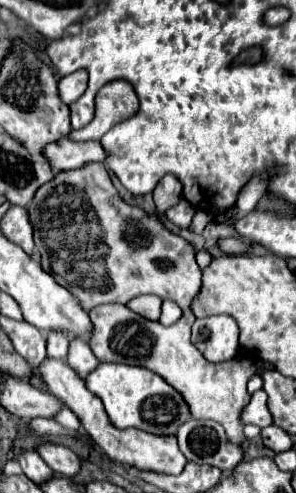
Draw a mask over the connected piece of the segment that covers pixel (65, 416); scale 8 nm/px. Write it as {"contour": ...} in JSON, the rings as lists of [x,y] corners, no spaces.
{"contour":[[[60,407],[60,411],[54,415],[54,421],[58,421],[62,427],[66,427],[66,429],[70,429],[70,431],[74,431],[74,429],[78,429],[80,427],[80,421],[78,421],[78,417],[68,409],[68,407]]]}

